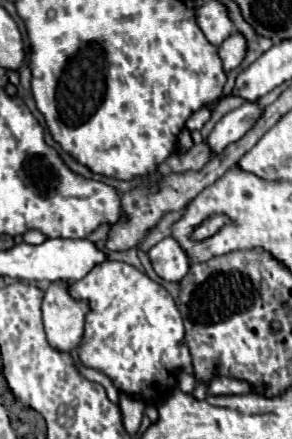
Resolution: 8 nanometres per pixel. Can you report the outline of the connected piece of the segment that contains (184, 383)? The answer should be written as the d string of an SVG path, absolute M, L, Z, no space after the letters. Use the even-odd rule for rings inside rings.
M178 371L178 375L176 375L176 381L178 381L178 389L180 391L184 391L184 393L192 393L194 391L194 377L190 375L190 373L186 373L186 371Z

